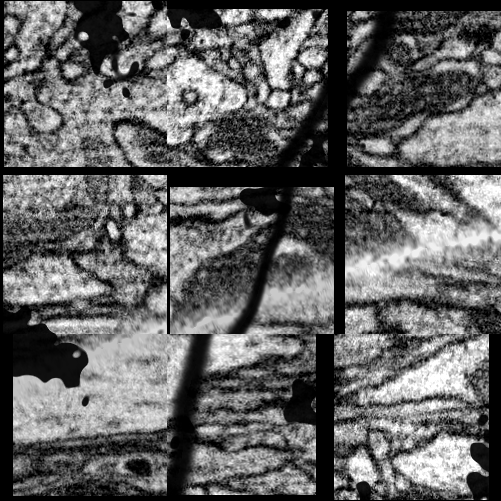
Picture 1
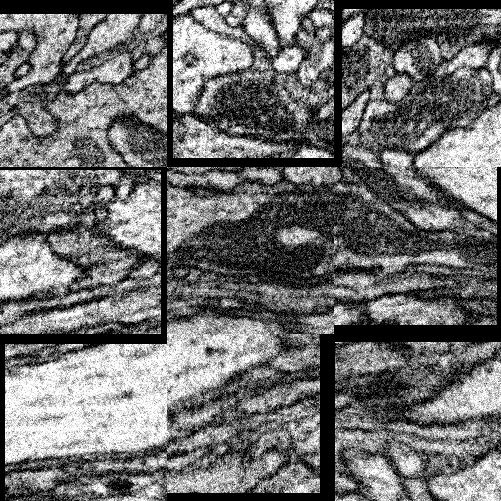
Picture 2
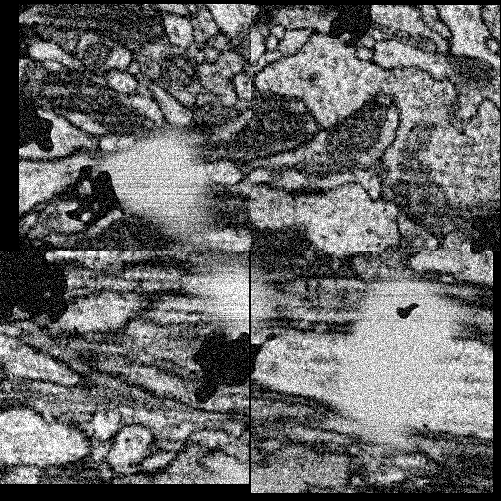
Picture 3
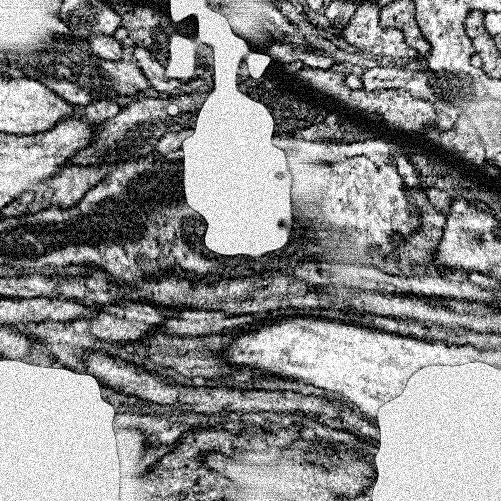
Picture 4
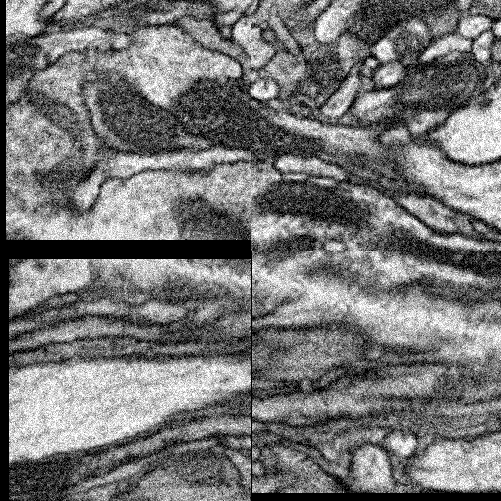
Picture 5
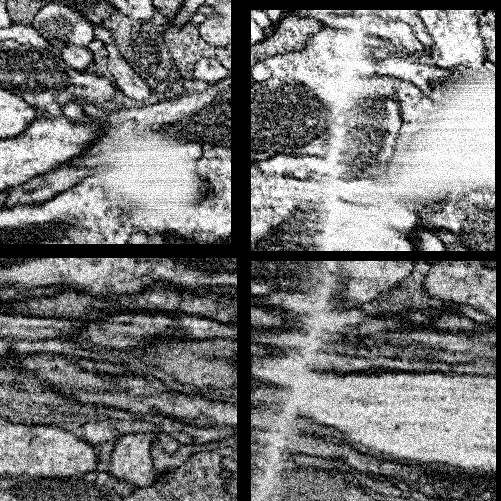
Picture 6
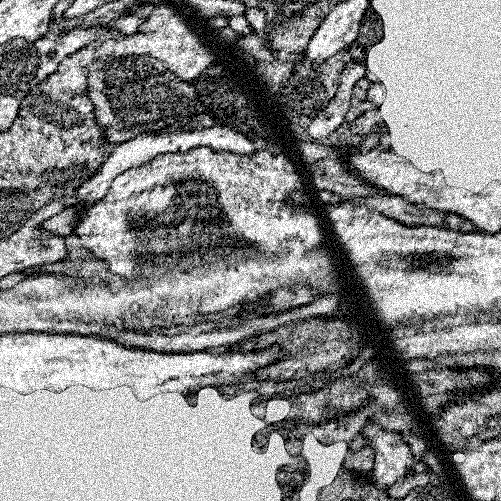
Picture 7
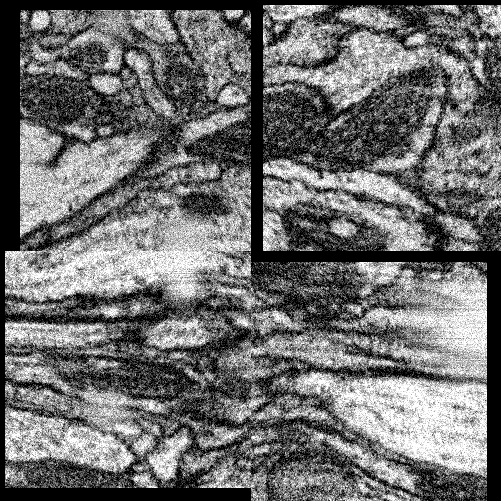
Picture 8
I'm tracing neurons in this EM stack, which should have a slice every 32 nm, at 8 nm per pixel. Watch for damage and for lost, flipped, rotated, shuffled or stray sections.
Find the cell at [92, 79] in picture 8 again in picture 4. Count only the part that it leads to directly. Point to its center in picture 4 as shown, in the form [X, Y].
[104, 47]

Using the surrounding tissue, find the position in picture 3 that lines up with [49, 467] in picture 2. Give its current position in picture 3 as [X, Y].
[448, 441]

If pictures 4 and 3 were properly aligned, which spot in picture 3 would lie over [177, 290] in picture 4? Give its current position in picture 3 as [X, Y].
[169, 279]

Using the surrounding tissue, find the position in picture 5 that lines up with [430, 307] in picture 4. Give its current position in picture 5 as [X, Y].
[110, 324]

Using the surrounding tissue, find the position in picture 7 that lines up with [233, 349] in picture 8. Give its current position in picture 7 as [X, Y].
[331, 333]

